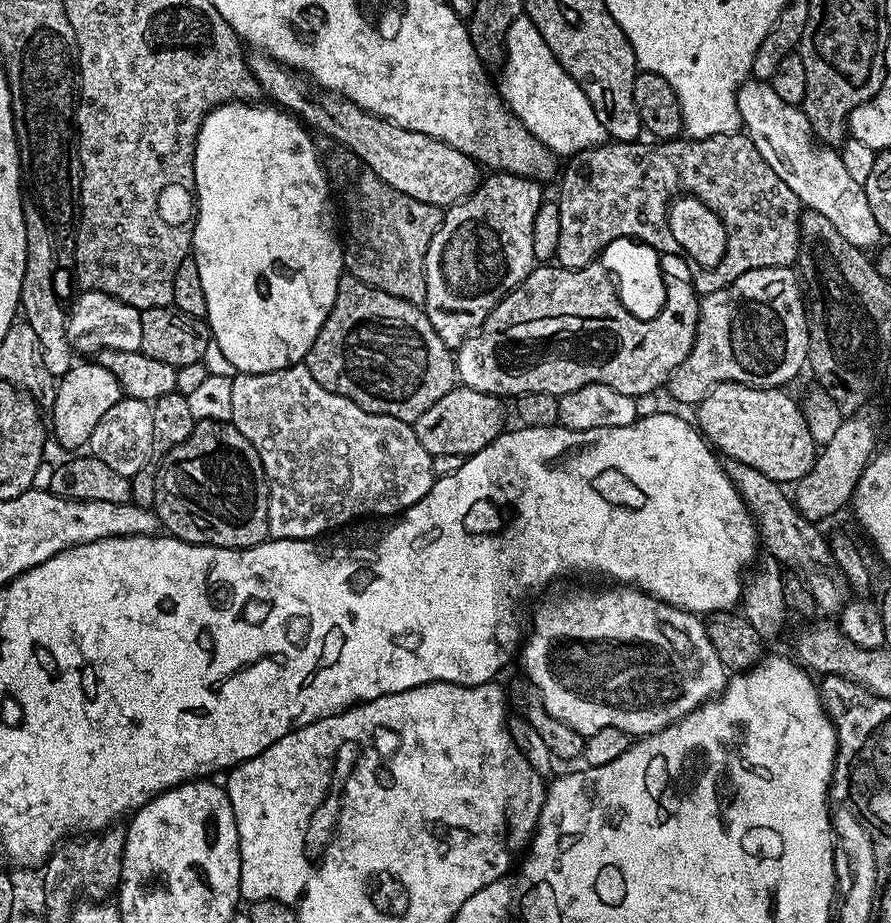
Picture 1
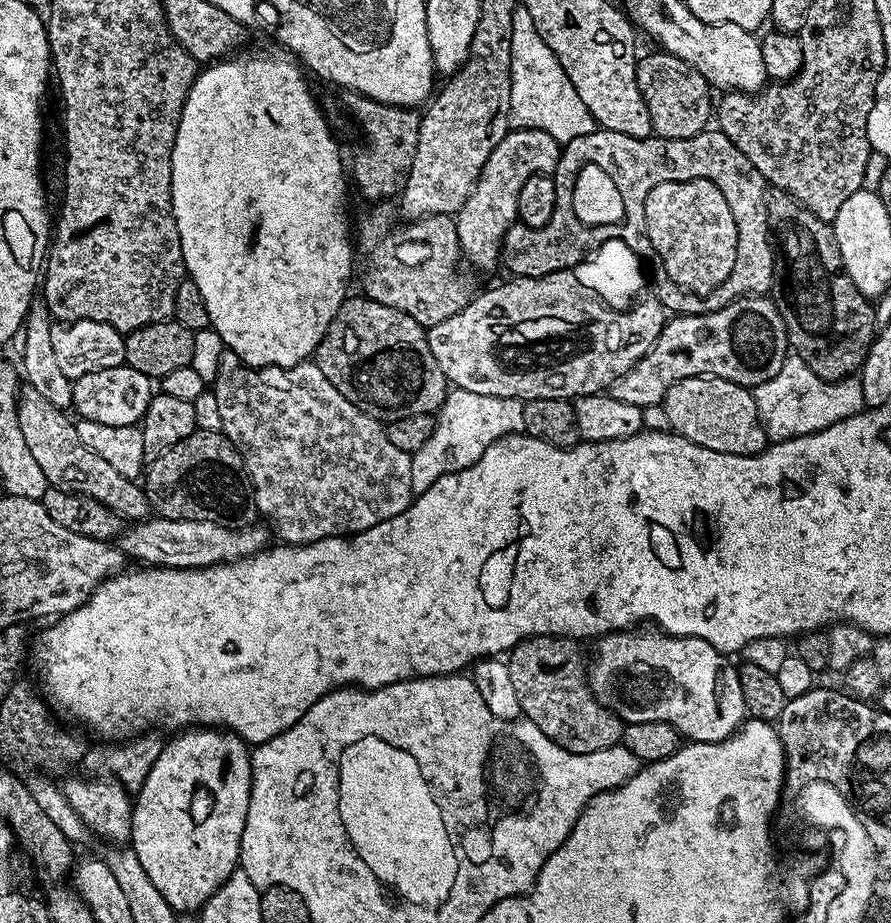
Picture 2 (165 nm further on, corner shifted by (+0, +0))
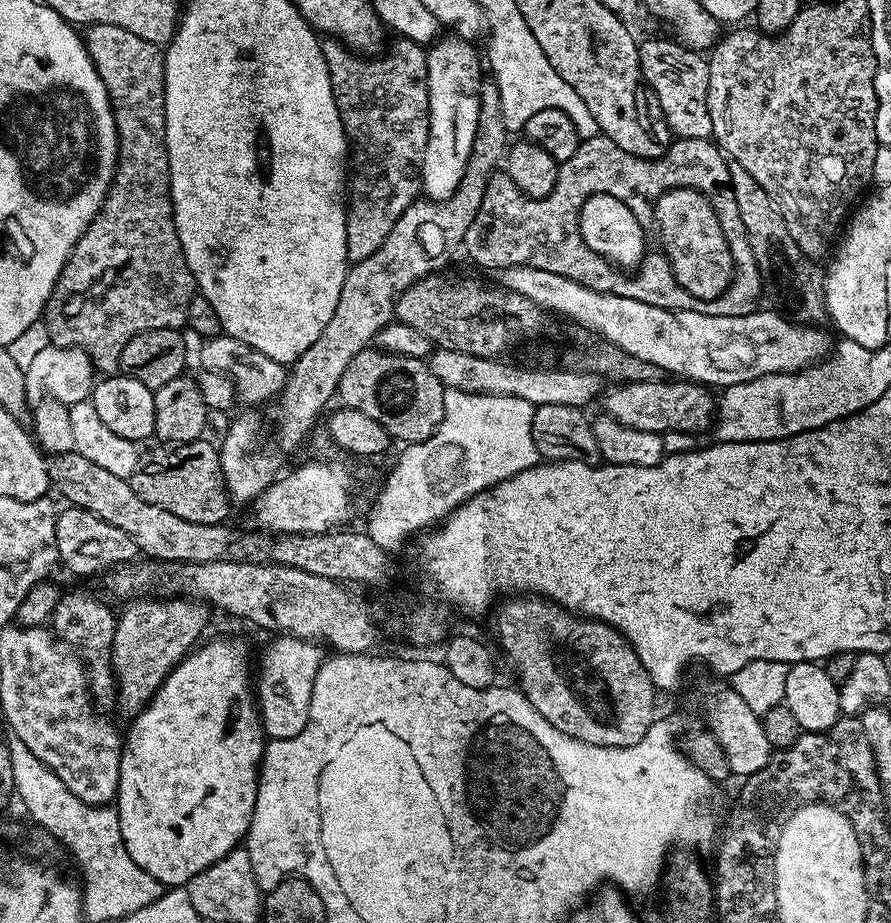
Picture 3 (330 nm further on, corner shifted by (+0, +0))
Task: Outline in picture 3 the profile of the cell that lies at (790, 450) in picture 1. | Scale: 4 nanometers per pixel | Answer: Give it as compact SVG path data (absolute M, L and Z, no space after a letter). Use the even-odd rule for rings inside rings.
M653 378L651 380L634 380L621 383L618 387L610 387L603 393L603 415L613 416L622 426L630 426L634 430L650 430L661 434L668 432L700 432L703 428L711 429L714 424L714 413L718 407L717 401L712 400L713 393L703 384L694 384L691 380L679 378Z

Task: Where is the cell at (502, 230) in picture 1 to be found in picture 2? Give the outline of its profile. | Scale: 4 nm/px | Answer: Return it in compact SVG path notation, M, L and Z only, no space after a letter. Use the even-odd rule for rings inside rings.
M516 128L494 146L494 154L486 158L482 174L466 202L460 207L454 219L458 230L458 242L463 259L476 268L488 272L502 260L504 235L518 220L518 198L528 180L536 176L552 176L558 166L561 143L546 130Z

